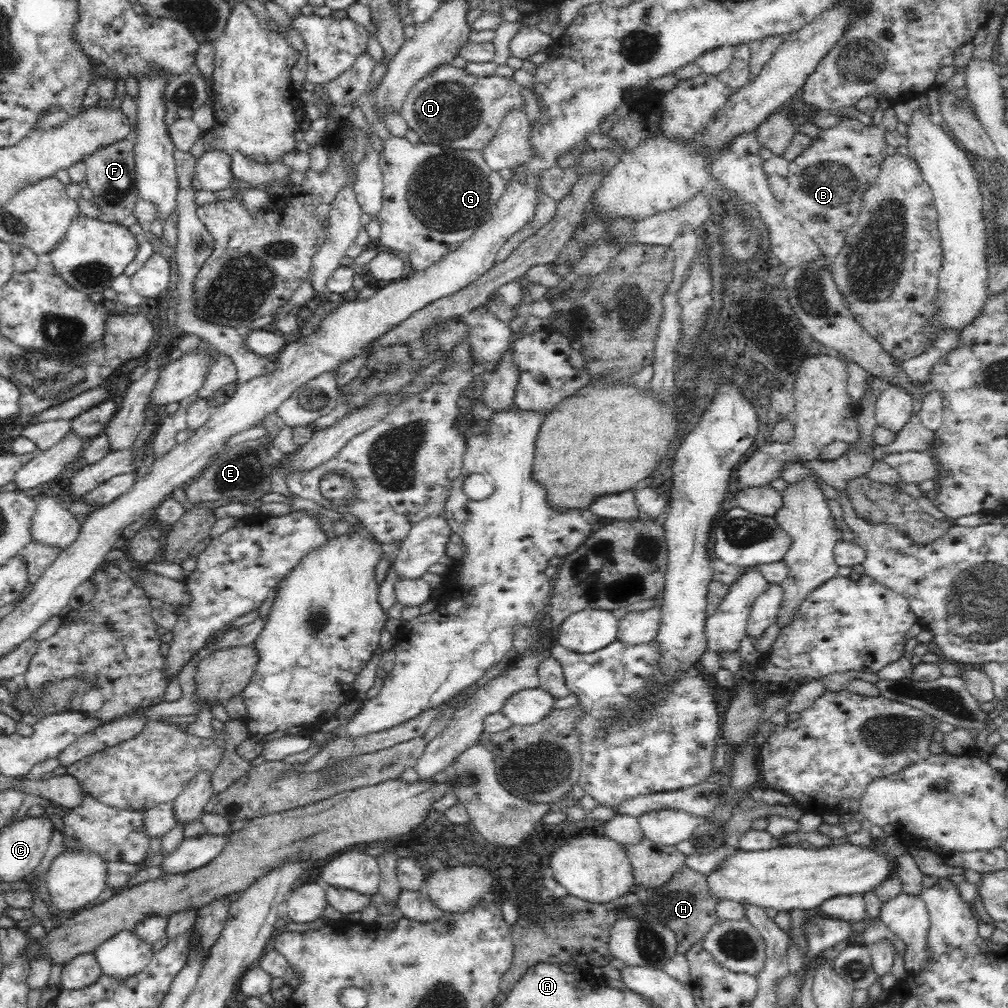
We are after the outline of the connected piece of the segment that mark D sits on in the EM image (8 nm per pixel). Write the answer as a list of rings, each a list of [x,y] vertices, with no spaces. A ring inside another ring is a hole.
[[[448,62],[442,63],[439,67],[424,76],[409,90],[401,110],[408,128],[414,130],[423,143],[452,149],[481,151],[496,136],[501,122],[511,110],[526,112],[525,100],[521,94],[522,86],[516,84],[513,78],[498,75],[476,77],[465,69],[455,68]]]

